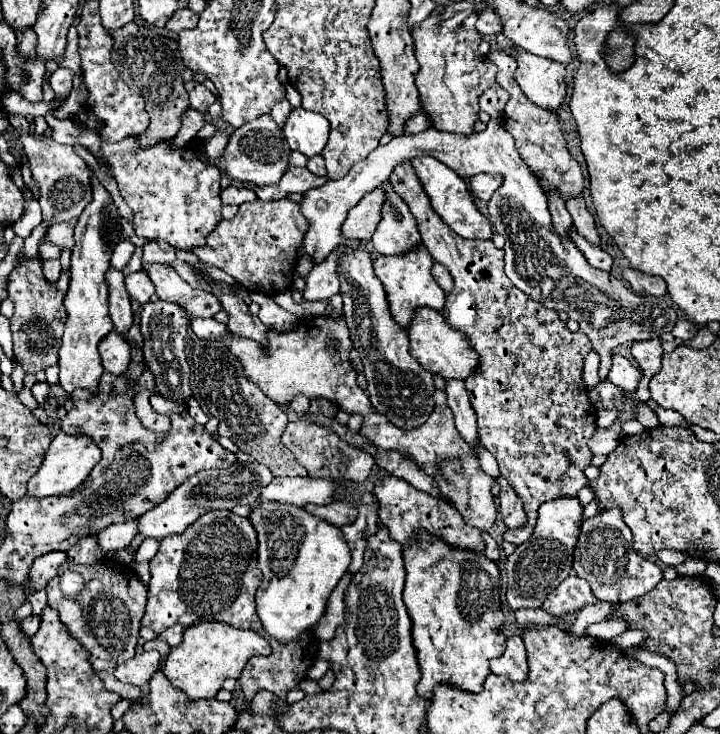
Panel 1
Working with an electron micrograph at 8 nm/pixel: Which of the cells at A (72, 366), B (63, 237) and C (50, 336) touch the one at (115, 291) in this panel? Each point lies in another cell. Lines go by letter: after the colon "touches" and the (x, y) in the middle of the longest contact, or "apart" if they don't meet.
A: touches (108, 297)
B: apart
C: apart

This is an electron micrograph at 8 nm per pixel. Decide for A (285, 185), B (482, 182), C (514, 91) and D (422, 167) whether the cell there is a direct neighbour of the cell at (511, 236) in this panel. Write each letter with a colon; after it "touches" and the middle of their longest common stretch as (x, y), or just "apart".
A: touches (315, 187)
B: touches (490, 173)
C: touches (519, 153)
D: touches (443, 162)

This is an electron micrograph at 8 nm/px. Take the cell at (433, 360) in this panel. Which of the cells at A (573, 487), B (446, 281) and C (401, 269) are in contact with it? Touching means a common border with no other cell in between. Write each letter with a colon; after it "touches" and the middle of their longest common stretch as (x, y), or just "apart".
A: touches (468, 341)
B: apart
C: touches (420, 308)

